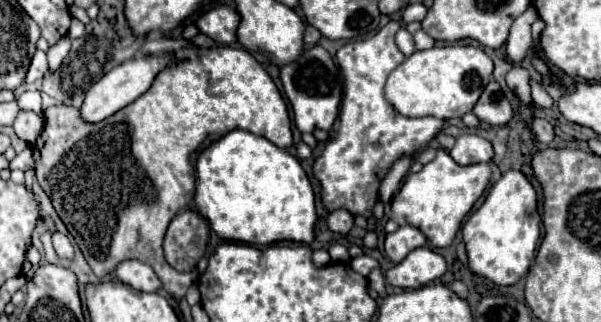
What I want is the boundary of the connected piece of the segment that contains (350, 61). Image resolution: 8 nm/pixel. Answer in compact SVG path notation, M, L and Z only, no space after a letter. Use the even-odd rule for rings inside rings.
M391 20L373 38L347 42L337 50L337 62L345 76L345 96L341 102L341 124L339 132L323 148L321 156L313 164L313 172L321 182L321 198L327 210L345 208L351 214L365 214L369 228L375 230L371 208L377 202L379 184L401 156L413 156L417 148L427 144L441 128L445 120L423 116L407 118L393 110L385 98L387 76L405 60L395 44L399 22Z

